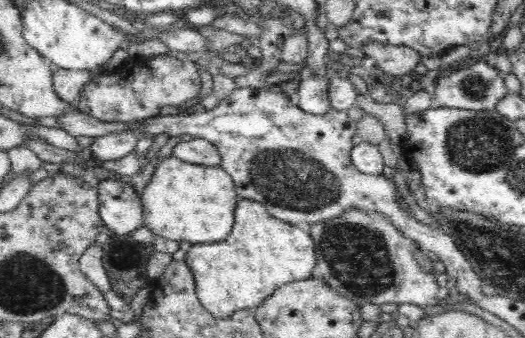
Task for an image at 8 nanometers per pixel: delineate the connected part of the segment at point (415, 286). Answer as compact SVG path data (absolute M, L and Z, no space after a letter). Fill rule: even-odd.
M350 207L344 215L307 229L316 246L317 273L334 292L356 306L368 303L381 306L389 302L433 306L449 292L446 286L438 285L436 275L424 271L416 261L414 251L420 248L418 243L403 236L389 219L378 212Z

